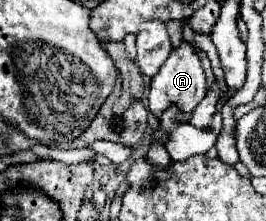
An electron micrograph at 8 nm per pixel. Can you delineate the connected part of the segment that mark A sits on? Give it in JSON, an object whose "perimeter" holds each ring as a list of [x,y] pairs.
{"perimeter":[[[182,40],[182,44],[178,48],[172,48],[172,52],[170,52],[168,60],[162,64],[158,76],[154,76],[154,80],[150,82],[150,96],[148,96],[150,106],[148,108],[156,116],[160,116],[168,104],[178,104],[180,110],[184,112],[184,120],[190,120],[192,110],[204,100],[204,96],[206,96],[206,74],[204,74],[200,56],[190,42]]]}

